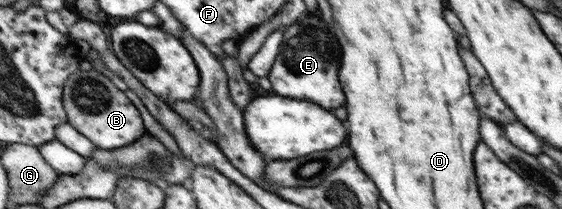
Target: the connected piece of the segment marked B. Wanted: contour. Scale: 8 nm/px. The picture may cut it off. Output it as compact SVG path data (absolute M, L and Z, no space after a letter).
M92 70L75 71L64 86L62 100L67 108L68 124L85 138L93 142L97 149L110 151L131 145L146 133L145 124L139 110L127 98L108 75Z

